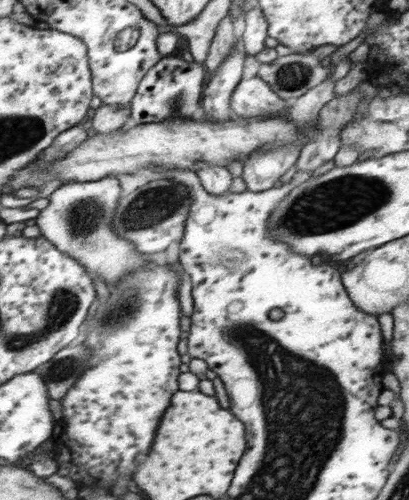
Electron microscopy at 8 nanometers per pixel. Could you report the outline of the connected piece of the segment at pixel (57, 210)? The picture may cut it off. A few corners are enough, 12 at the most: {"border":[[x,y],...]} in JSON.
{"border":[[117,176],[64,183],[36,224],[93,277],[149,264],[113,220]]}

